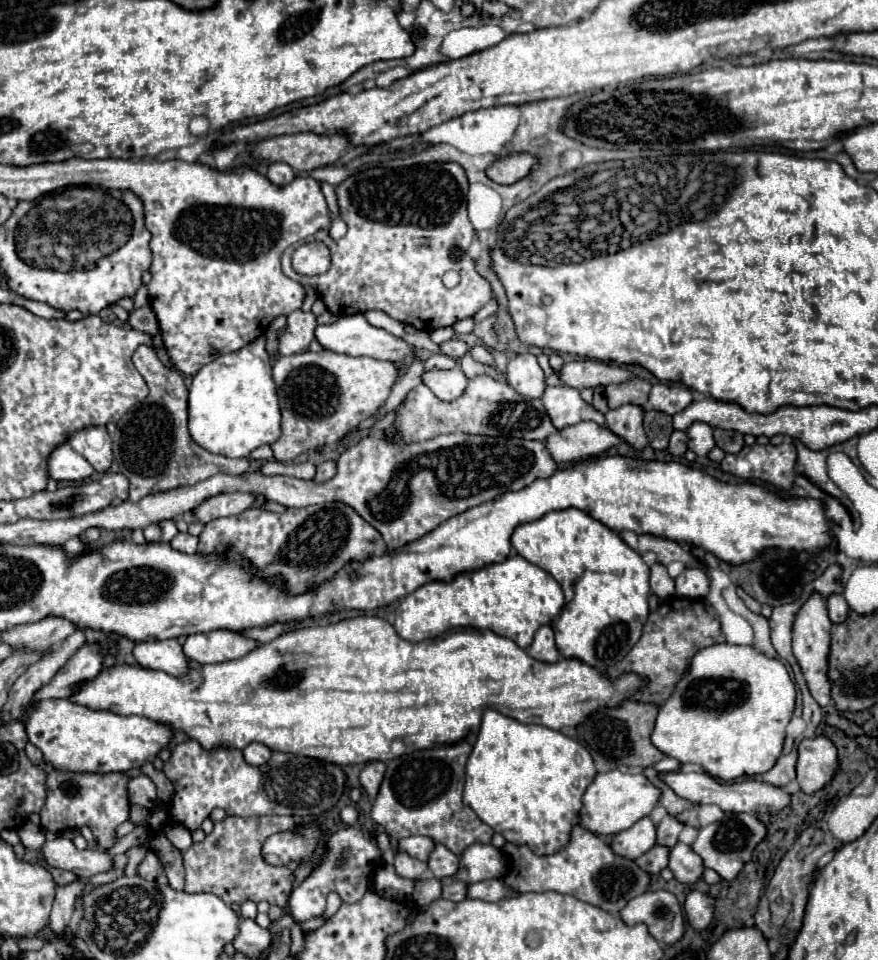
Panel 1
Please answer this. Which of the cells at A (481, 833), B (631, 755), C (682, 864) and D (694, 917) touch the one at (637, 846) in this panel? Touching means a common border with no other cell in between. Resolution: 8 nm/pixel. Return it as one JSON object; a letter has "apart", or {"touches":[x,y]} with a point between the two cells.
{"A":"apart","B":"apart","C":"apart","D":"apart"}

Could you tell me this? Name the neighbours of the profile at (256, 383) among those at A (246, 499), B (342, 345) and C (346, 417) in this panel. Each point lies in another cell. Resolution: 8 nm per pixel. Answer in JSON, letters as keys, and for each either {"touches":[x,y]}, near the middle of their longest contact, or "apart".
{"A":"apart","B":"apart","C":{"touches":[278,402]}}

